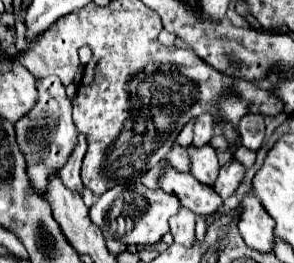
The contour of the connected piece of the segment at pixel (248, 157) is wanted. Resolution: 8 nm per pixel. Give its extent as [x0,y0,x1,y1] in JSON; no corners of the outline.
[233,141,255,169]

